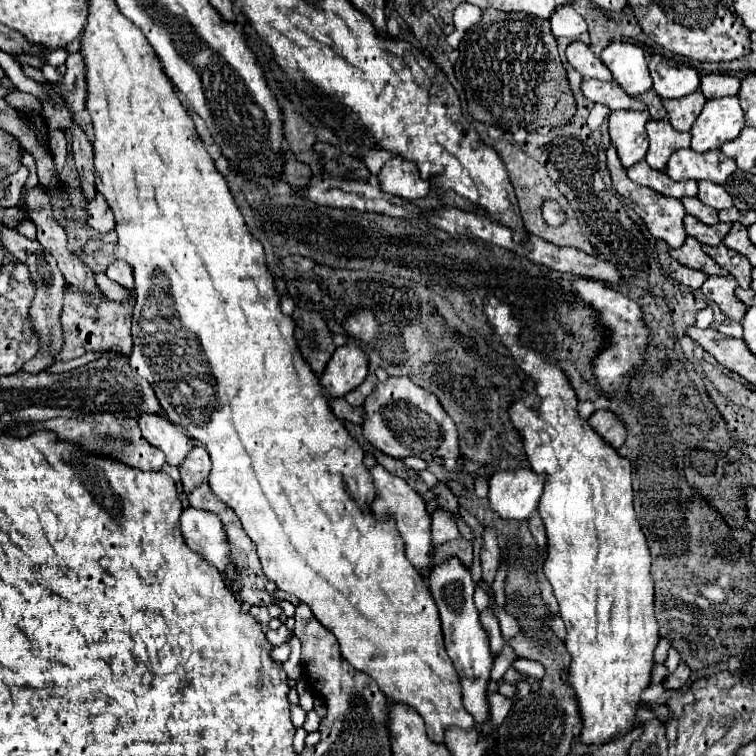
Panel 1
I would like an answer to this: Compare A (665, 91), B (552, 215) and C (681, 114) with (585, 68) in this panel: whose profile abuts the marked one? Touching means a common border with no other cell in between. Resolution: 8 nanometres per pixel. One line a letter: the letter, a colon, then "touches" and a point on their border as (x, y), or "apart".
A: apart
B: apart
C: apart

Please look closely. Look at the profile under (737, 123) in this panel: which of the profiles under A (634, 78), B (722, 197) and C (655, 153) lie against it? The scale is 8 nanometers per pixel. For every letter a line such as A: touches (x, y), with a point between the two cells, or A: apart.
A: apart
B: apart
C: touches (691, 139)

